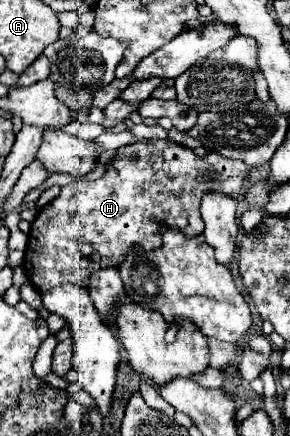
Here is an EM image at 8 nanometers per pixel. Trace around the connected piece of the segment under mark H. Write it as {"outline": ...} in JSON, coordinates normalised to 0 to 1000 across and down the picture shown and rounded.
{"outline":[[[497,319],[414,337],[372,369],[366,397],[345,411],[276,411],[262,420],[221,424],[207,447],[131,489],[97,539],[83,603],[97,644],[138,672],[200,658],[207,649],[276,649],[276,658],[303,663],[303,631],[317,631],[317,622],[345,622],[359,612],[414,612],[462,562],[483,562],[497,576],[552,567],[552,511],[628,530],[648,548],[676,544],[669,521],[697,525],[690,479],[676,479],[690,475],[697,443],[717,433],[800,429],[814,447],[828,438],[828,424],[841,424],[848,415],[848,397],[855,383],[828,369],[786,369],[738,351],[724,351],[717,365],[697,369],[669,356],[662,342],[579,319]]]}

